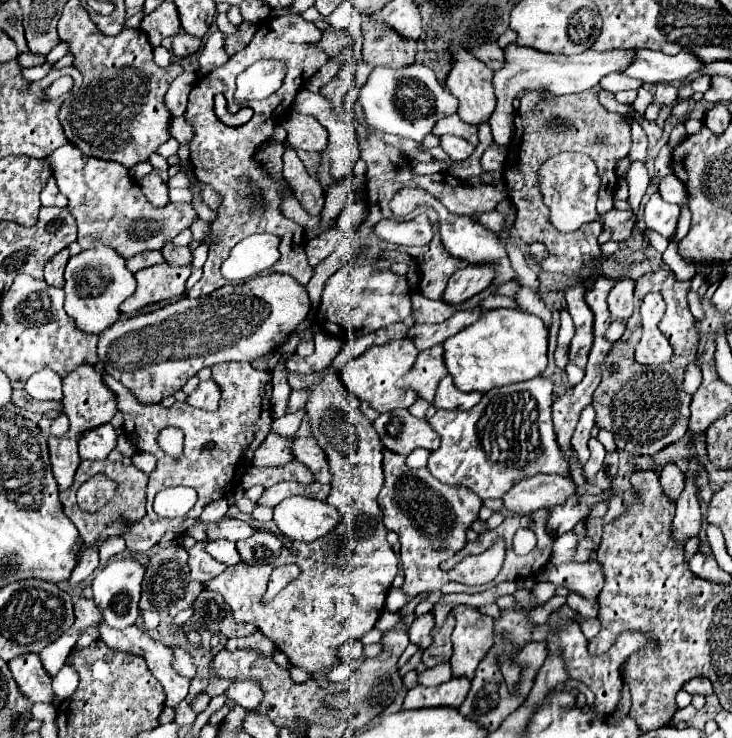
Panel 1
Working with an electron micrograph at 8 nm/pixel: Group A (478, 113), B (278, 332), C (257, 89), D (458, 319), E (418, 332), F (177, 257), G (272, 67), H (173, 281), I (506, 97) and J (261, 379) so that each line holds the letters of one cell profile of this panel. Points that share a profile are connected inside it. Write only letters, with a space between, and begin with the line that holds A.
A
B
C G
D E
F
H
I
J

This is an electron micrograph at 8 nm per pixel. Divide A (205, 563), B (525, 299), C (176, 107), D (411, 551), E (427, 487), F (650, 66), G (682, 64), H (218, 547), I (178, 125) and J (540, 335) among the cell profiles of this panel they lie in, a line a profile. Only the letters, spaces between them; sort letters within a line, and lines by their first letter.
A
B
C
D E
F G
H
I
J

